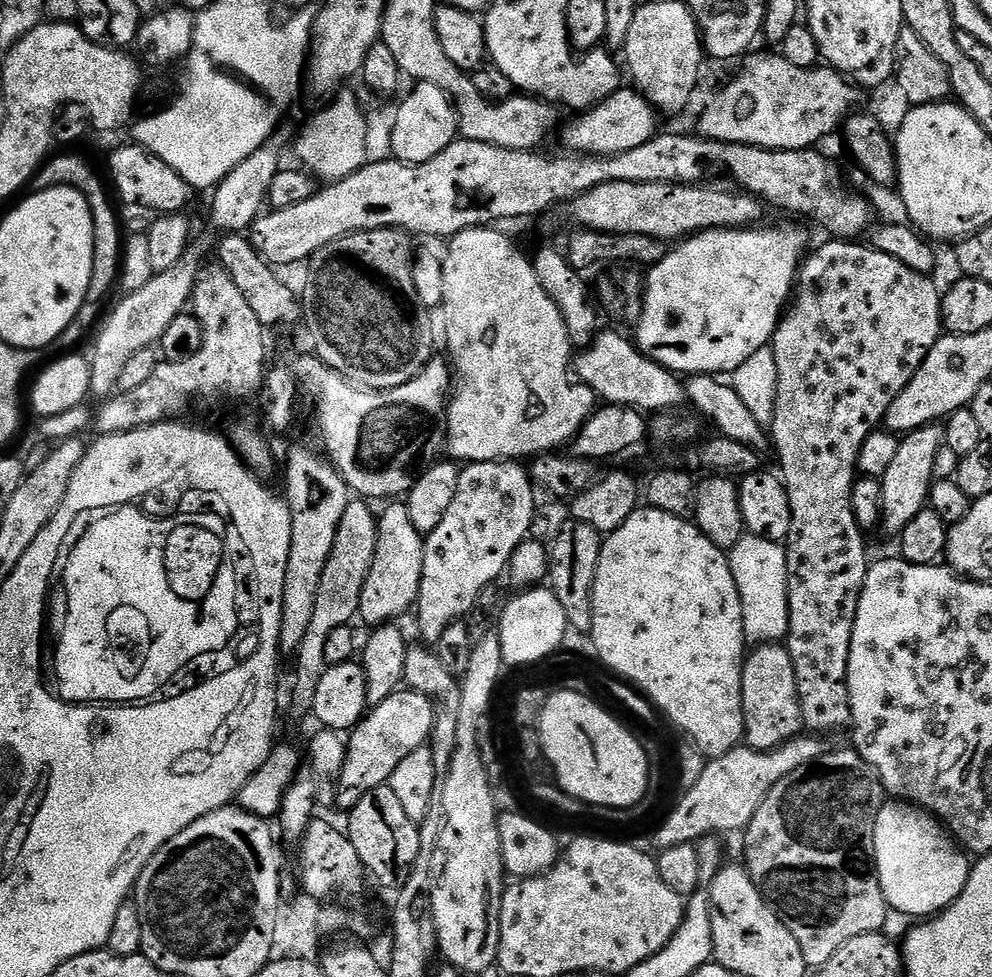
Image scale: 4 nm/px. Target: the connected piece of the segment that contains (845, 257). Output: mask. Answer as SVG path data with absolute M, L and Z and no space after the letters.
M832 238L832 239L829 239L829 241L830 241L830 242L829 242L829 244L824 244L824 245L822 245L822 246L821 246L821 248L820 248L820 249L818 249L818 250L817 250L817 252L816 252L816 253L814 253L814 252L815 252L815 251L813 251L813 252L812 252L812 253L811 253L811 255L809 255L809 256L808 256L808 257L807 257L807 259L805 259L805 260L804 260L804 261L803 261L803 263L801 263L801 265L800 265L800 271L799 271L799 273L798 273L798 283L797 283L797 284L796 284L796 285L795 285L795 288L794 288L794 295L793 295L793 296L792 296L792 297L791 297L791 300L790 300L790 303L789 303L789 304L788 304L788 305L787 305L787 308L786 308L786 311L785 311L785 313L784 313L784 315L783 315L783 316L781 316L781 318L780 318L780 324L779 324L779 326L778 326L778 327L777 327L777 328L776 328L776 333L774 333L774 334L773 334L773 335L772 335L772 342L771 342L771 345L770 345L770 347L771 347L771 350L772 350L772 353L773 353L773 354L774 354L774 362L778 362L778 398L777 398L777 399L776 399L776 405L775 405L775 406L774 406L774 418L773 418L773 419L772 419L772 422L771 422L771 425L770 425L770 440L771 440L771 443L772 443L772 444L773 444L773 445L774 445L774 452L775 452L775 448L776 448L776 456L777 456L777 458L778 458L778 459L780 459L780 468L779 468L779 467L778 467L778 472L779 472L779 475L780 475L780 476L781 476L781 477L782 477L782 479L783 479L783 481L784 481L784 489L785 489L785 490L786 490L786 494L787 494L787 495L788 495L788 497L789 497L789 498L790 498L790 534L789 534L789 535L788 535L788 539L787 539L787 541L786 541L786 543L785 543L785 544L784 544L784 553L785 553L785 554L786 554L786 566L787 566L787 567L788 567L788 635L787 635L787 637L786 637L786 647L787 647L787 649L788 649L788 653L789 653L789 654L790 654L790 658L791 658L791 659L792 659L792 661L793 661L793 662L794 662L794 678L795 678L795 679L796 679L796 681L797 681L797 682L798 682L798 694L799 694L799 695L800 695L800 709L801 709L801 710L802 710L802 714L803 714L803 715L804 715L804 728L805 728L805 729L807 729L807 731L808 731L808 732L809 732L809 733L812 733L812 734L824 734L824 733L820 733L820 732L840 732L840 731L842 731L842 730L843 730L843 728L844 728L844 731L845 731L845 729L847 729L847 728L848 728L848 727L849 727L849 725L851 725L851 723L852 723L852 711L851 711L851 710L850 710L850 690L849 690L849 689L848 689L848 663L849 663L849 662L850 662L850 642L851 642L851 641L852 641L852 635L853 635L853 634L854 634L854 618L855 618L855 617L856 617L856 615L857 615L857 614L858 614L858 602L859 602L859 601L860 601L860 595L861 595L861 594L862 594L862 590L863 590L863 589L864 589L864 583L865 583L865 582L866 582L866 578L867 578L867 577L868 577L868 570L869 570L869 567L870 567L870 559L869 559L869 560L868 560L868 552L867 552L867 550L866 550L866 549L864 549L864 536L865 536L865 533L864 533L864 532L863 532L863 531L862 531L862 530L861 530L861 528L860 528L860 527L859 527L859 526L858 526L858 522L857 522L857 521L856 521L856 519L855 519L855 518L854 518L854 506L853 506L853 505L852 505L852 486L853 486L853 484L855 484L855 483L856 483L856 481L857 481L857 479L858 479L858 454L859 454L859 453L860 453L860 451L861 451L861 450L862 450L862 442L866 442L866 438L867 438L867 437L868 437L868 435L870 435L870 434L871 434L871 433L872 433L872 432L874 432L874 431L877 431L877 429L879 429L879 428L880 428L880 427L881 427L881 425L883 425L883 422L884 422L884 416L885 416L885 415L886 415L886 413L888 413L888 411L889 411L889 410L890 410L890 406L891 406L891 405L892 405L892 403L893 403L893 402L894 402L894 398L898 398L898 394L902 394L902 390L903 390L903 389L904 389L904 388L905 388L905 386L906 386L906 385L908 385L908 383L909 383L909 382L910 382L910 378L914 378L914 374L915 374L915 373L916 373L916 371L917 371L917 370L918 370L918 366L922 366L922 362L923 362L923 361L924 361L924 359L925 359L925 358L926 358L926 354L930 354L930 350L931 350L931 349L932 349L932 348L933 348L933 346L935 346L935 344L936 344L936 341L937 341L937 340L939 340L939 339L940 339L940 337L941 337L941 335L942 335L942 321L941 321L941 319L940 319L940 302L941 302L941 299L942 299L942 292L941 292L941 289L939 289L939 290L938 290L938 289L936 289L936 284L935 284L935 282L934 282L934 281L932 281L932 280L928 280L928 279L932 279L932 278L929 278L929 277L928 277L928 276L927 276L927 275L925 275L925 273L922 273L922 272L915 272L915 271L914 271L914 270L910 270L910 266L906 266L906 265L905 265L905 264L903 264L903 263L902 263L902 262L898 262L898 258L890 258L890 254L886 254L886 253L885 253L885 252L879 252L879 251L878 251L878 249L876 249L876 248L873 248L873 247L871 247L871 246L869 246L869 245L868 245L868 244L867 244L867 243L864 243L864 242L849 242L849 241L846 241L846 240L842 240L842 239L839 239L839 238Z

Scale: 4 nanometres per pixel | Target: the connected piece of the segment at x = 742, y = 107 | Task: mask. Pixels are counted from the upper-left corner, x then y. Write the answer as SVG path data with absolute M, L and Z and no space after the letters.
M760 52L757 56L751 56L743 61L744 69L705 106L700 116L699 135L723 144L752 144L756 148L774 148L778 152L802 150L819 145L823 136L830 135L835 128L837 131L853 115L861 89L835 68L794 66L783 54L771 56L768 52Z

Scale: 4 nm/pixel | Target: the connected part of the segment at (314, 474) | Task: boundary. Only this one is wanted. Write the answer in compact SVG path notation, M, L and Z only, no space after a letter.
M296 448L288 456L289 508L292 511L292 545L290 562L282 581L284 610L280 627L280 650L292 658L300 650L300 643L310 630L314 606L318 606L318 590L322 587L322 573L330 562L330 550L338 538L338 528L350 499L350 489L344 475L327 455L319 456L312 448Z

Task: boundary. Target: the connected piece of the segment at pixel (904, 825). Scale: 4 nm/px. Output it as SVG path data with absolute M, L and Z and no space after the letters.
M911 802L881 806L874 826L874 855L882 894L893 913L931 918L949 908L968 881L970 860L961 845L931 812Z

